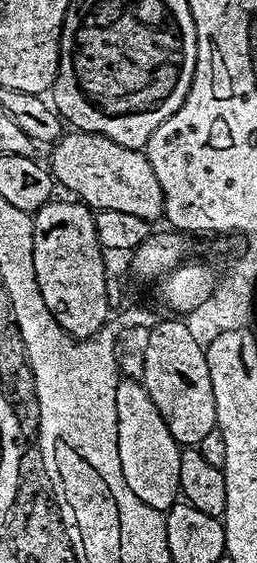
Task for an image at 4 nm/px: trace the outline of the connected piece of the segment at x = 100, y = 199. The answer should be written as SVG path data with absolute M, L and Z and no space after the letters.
M76 130L75 135L64 134L50 148L49 170L56 184L68 187L72 196L78 197L95 211L117 209L120 213L133 213L136 217L155 221L163 215L163 190L153 165L149 165L142 150L117 145L104 135Z

